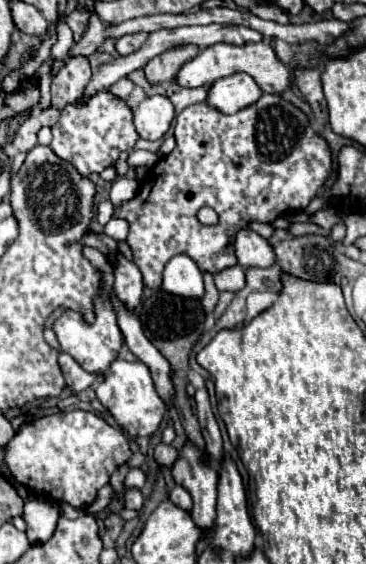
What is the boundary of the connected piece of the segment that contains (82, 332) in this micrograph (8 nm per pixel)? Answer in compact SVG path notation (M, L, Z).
M84 247L82 253L86 255L86 259L90 259L90 263L94 265L94 269L102 275L102 283L98 287L98 295L94 297L94 321L88 323L84 321L82 315L78 315L78 311L70 311L66 309L52 325L56 339L60 343L60 349L68 355L72 355L86 371L92 373L106 373L110 369L110 363L116 359L118 349L122 345L122 331L118 327L118 319L116 319L116 311L112 305L112 283L114 283L114 267L112 261L98 249L94 247Z

